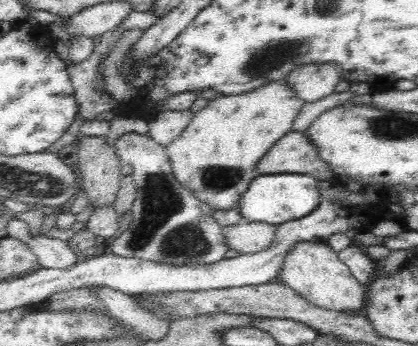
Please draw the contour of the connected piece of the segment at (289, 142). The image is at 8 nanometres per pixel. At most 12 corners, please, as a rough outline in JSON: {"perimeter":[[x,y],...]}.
{"perimeter":[[304,132],[283,136],[257,175],[307,173],[332,180]]}

